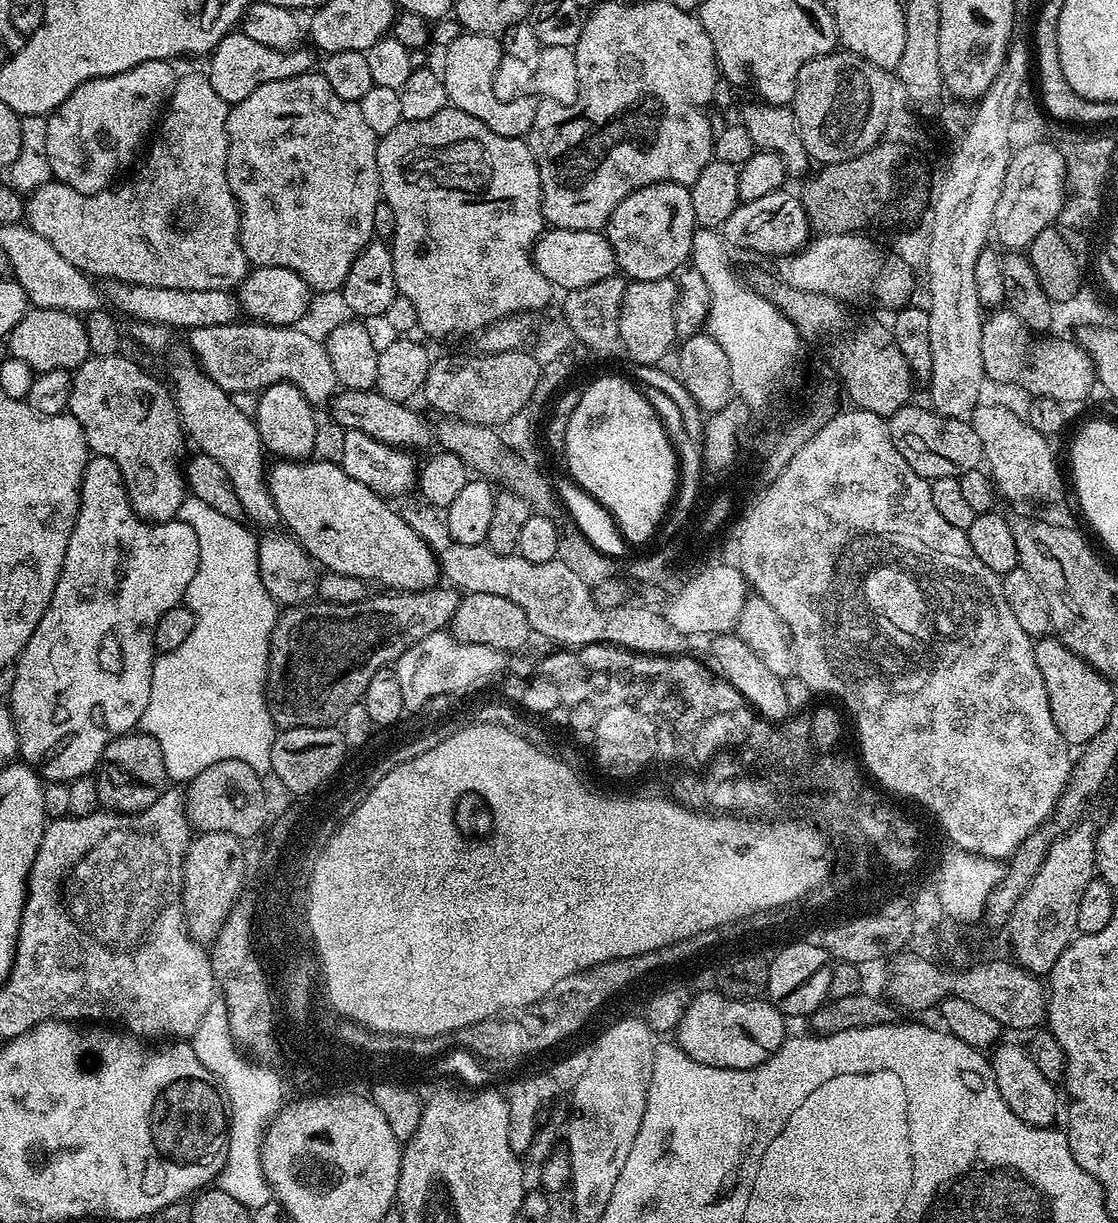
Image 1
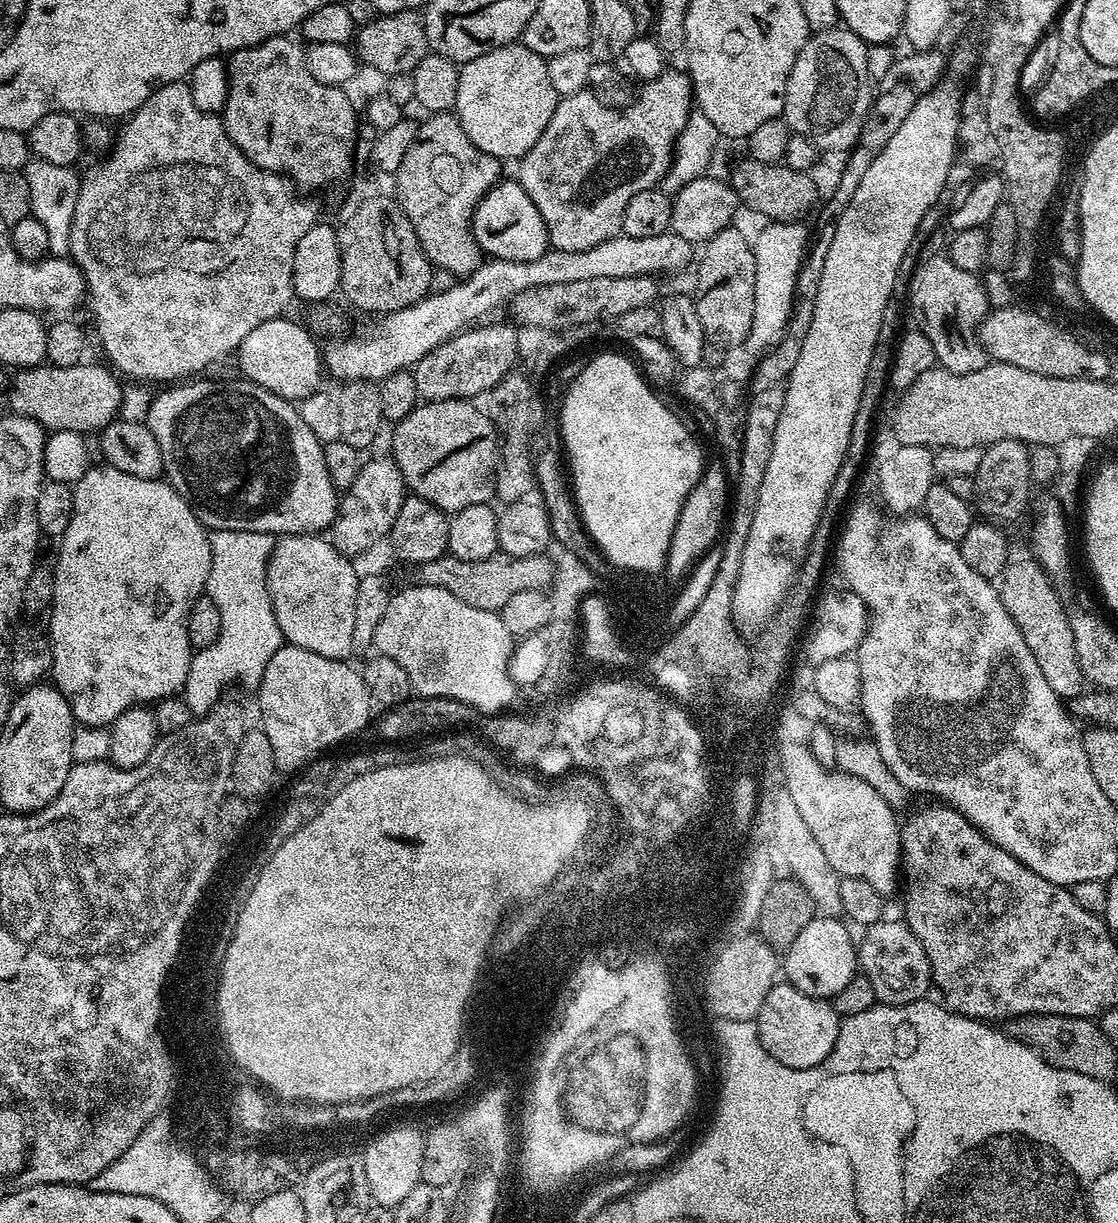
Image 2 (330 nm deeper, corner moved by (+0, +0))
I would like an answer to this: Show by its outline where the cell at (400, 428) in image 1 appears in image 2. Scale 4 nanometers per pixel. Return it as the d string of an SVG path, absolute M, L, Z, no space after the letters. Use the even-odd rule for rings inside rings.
M472 400L420 402L406 418L395 421L393 427L396 429L392 432L390 452L402 470L407 491L449 514L466 510L466 506L487 504L496 496L498 428L487 411L479 412L474 405Z

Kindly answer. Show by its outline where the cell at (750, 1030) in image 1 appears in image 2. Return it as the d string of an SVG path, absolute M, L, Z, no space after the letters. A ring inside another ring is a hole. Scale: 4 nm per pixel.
M787 982L773 984L755 1018L760 1045L782 1066L813 1068L834 1050L834 1042L842 1027L842 1017L828 1000L815 1000Z

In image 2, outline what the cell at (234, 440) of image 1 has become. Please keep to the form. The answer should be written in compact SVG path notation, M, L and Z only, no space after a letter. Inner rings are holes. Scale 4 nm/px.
M288 534L273 545L267 566L268 593L280 635L289 644L331 660L349 659L355 651L353 634L358 584L352 560L325 537Z

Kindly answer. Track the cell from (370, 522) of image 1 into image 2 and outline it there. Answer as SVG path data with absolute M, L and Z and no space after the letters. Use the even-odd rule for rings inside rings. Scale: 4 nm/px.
M196 378L191 382L180 382L175 386L168 386L165 392L156 392L152 405L149 406L149 412L146 419L149 430L154 434L154 438L158 442L158 446L162 450L162 462L164 463L164 476L167 483L172 485L172 489L181 496L184 501L196 511L196 516L199 518L201 524L205 529L215 530L221 532L222 530L246 530L247 532L270 532L273 534L320 534L325 530L331 529L332 524L336 520L336 513L338 511L338 490L330 482L330 474L326 470L326 458L324 457L324 444L311 432L310 428L306 426L306 422L300 416L300 409L291 400L284 400L281 396L270 394L270 390L266 390L262 386L252 383L250 380L237 378L232 380L229 384L220 385L216 380L200 380L204 378Z

